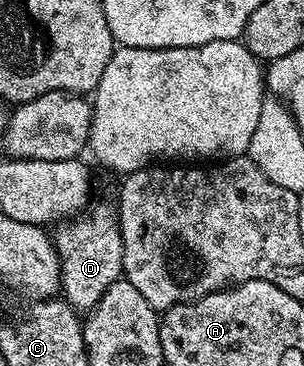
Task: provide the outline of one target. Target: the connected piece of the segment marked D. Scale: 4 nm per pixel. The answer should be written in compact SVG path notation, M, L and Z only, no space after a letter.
M96 205L77 217L61 222L52 233L60 262L61 296L82 315L96 308L108 287L123 276L122 230L118 227L115 206Z

